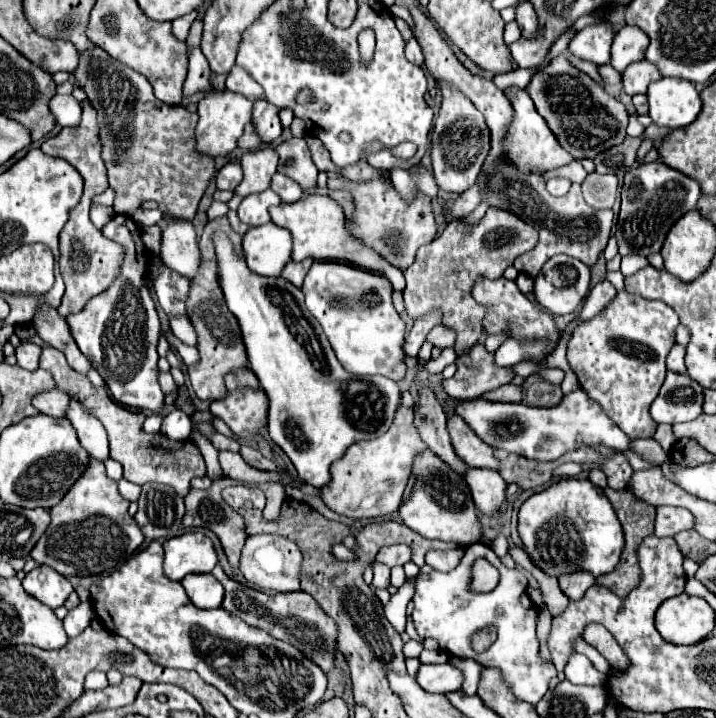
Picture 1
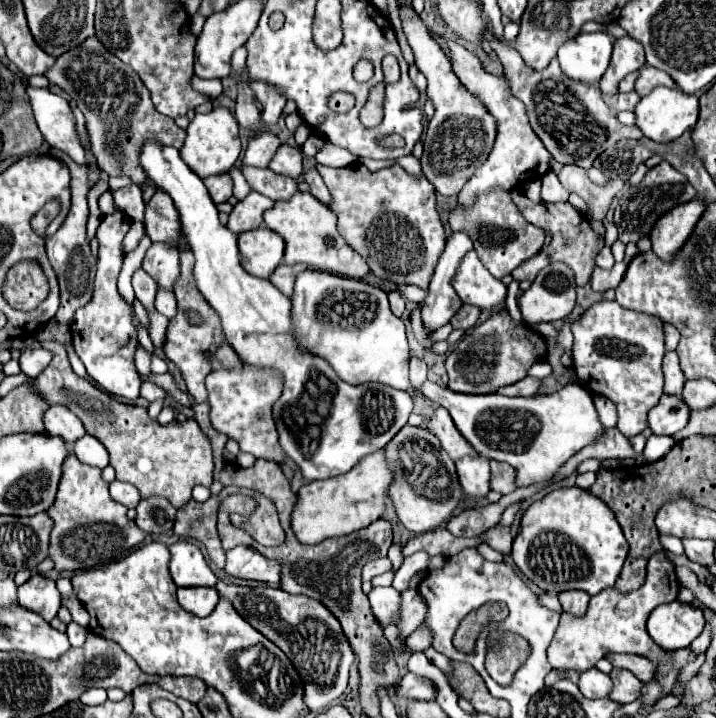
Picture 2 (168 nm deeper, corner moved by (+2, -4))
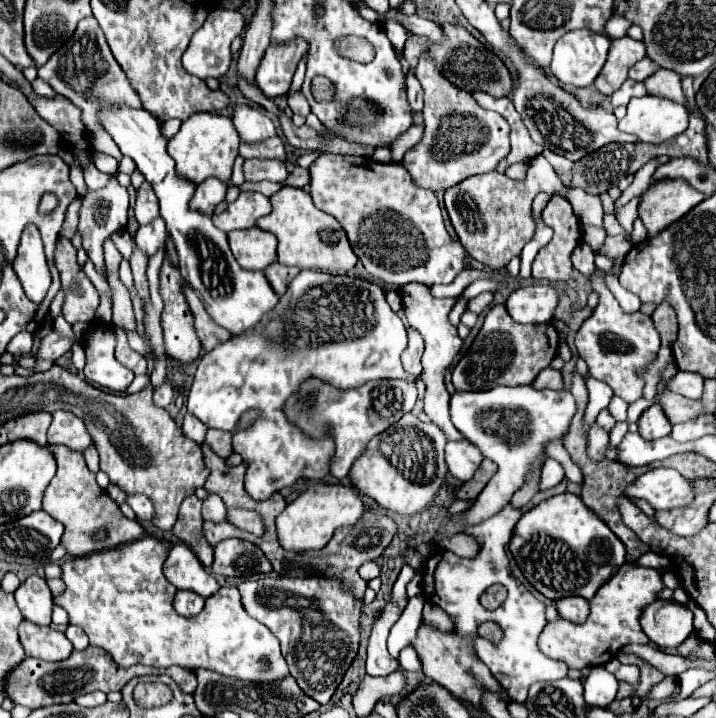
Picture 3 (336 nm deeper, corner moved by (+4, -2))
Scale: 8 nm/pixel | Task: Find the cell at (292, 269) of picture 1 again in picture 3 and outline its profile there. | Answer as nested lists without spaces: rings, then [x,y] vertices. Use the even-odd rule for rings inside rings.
[[[274,262],[274,264],[270,264],[270,266],[264,270],[270,286],[274,288],[274,292],[276,292],[278,296],[282,296],[282,294],[286,292],[290,280],[292,280],[298,272],[300,272],[300,268],[290,268],[290,266],[284,266],[284,264],[280,264],[280,262]]]

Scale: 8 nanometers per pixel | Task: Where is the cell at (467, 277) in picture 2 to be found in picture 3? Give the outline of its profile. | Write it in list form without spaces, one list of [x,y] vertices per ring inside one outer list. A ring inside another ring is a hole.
[[[320,154],[310,166],[310,196],[314,204],[332,214],[340,226],[344,228],[354,254],[360,258],[364,268],[384,284],[406,286],[412,282],[434,286],[434,284],[450,284],[454,278],[472,268],[472,258],[466,254],[462,244],[454,240],[442,220],[442,212],[438,206],[438,198],[432,190],[424,190],[414,184],[412,176],[404,168],[402,162],[380,164],[372,158],[362,156],[338,156],[338,154]]]

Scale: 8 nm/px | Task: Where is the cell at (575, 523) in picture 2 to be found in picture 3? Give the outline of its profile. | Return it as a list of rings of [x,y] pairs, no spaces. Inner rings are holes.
[[[570,492],[552,496],[524,512],[514,528],[514,536],[508,548],[526,580],[550,600],[560,600],[566,596],[582,596],[590,600],[596,590],[626,562],[626,548],[622,540],[618,540],[618,536],[614,536],[614,532],[590,508],[586,508],[580,496]]]

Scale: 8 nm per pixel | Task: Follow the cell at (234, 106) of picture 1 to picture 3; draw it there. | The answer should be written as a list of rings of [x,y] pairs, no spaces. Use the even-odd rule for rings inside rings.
[[[214,112],[194,114],[184,120],[178,134],[168,140],[168,154],[174,158],[178,174],[184,174],[194,184],[200,184],[210,176],[228,182],[234,158],[238,156],[238,132],[232,120],[226,116]]]

